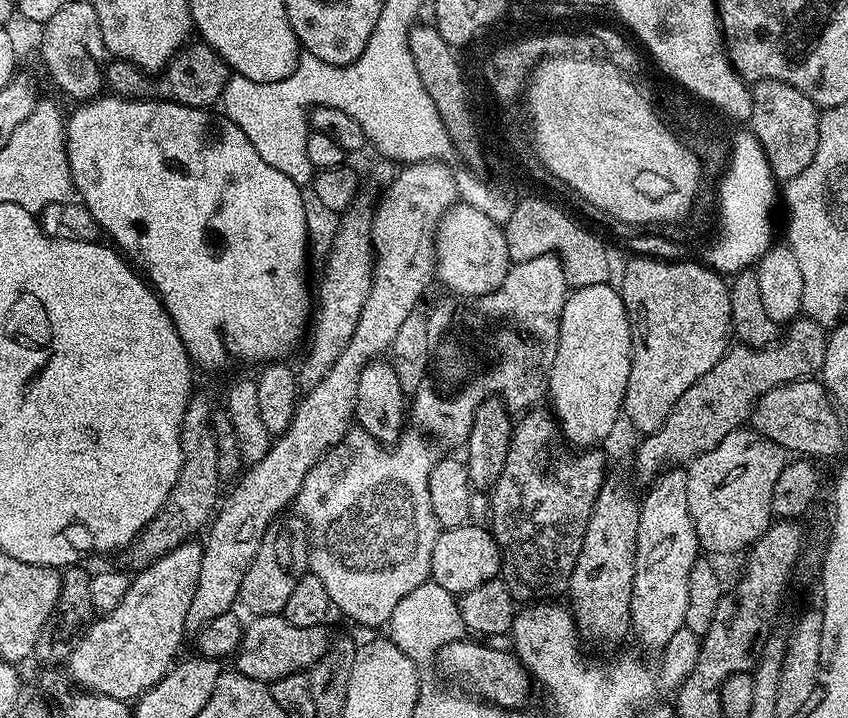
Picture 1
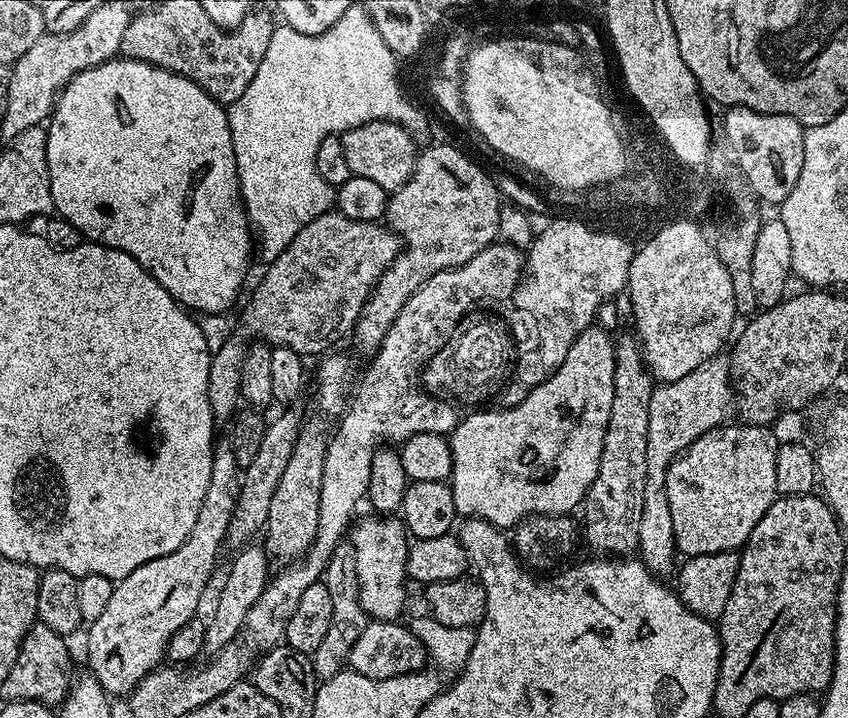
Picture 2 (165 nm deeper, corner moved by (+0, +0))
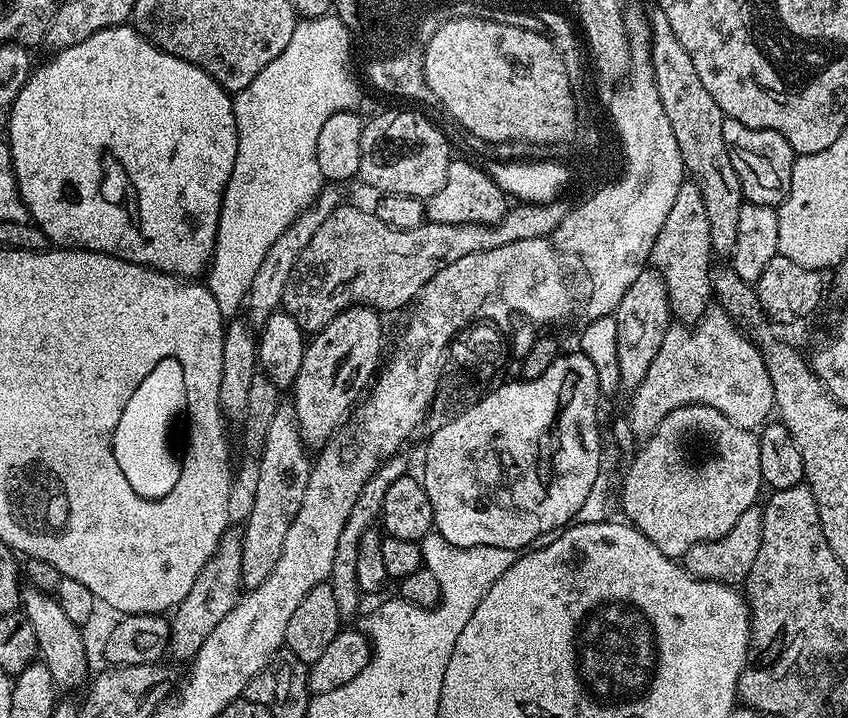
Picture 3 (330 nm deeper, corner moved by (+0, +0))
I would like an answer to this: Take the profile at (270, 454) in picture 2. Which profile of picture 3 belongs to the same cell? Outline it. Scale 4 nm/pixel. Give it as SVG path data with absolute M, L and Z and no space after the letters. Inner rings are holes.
M229 527L222 534L214 554L202 566L198 578L194 578L194 586L190 586L190 594L182 598L182 602L176 605L170 616L172 625L172 638L170 641L170 656L176 660L190 662L196 657L196 652L202 650L202 642L210 638L210 633L230 610L234 610L236 601L241 599L242 585L242 532L239 527Z

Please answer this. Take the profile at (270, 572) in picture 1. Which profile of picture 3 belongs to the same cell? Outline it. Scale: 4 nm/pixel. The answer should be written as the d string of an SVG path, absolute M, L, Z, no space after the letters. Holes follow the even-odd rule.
M353 306L334 317L321 332L307 341L302 370L298 370L294 385L296 421L305 448L319 450L333 439L337 435L336 427L344 419L349 419L350 413L373 383L382 364L380 347L384 344L384 328L380 319L381 313L375 308Z

